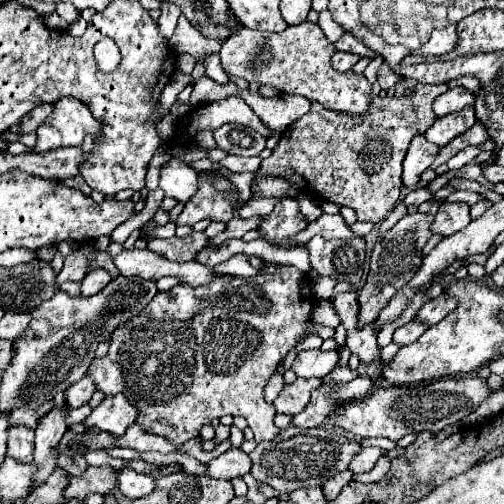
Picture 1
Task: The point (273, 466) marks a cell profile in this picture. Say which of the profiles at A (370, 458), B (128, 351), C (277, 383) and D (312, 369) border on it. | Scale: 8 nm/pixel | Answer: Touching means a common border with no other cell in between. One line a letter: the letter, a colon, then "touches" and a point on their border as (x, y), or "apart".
A: touches (352, 458)
B: touches (269, 439)
C: apart
D: apart

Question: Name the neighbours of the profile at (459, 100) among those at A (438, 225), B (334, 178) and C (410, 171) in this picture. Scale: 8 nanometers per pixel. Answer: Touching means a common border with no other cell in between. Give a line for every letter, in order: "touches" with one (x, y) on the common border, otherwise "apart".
A: apart
B: touches (434, 100)
C: apart

